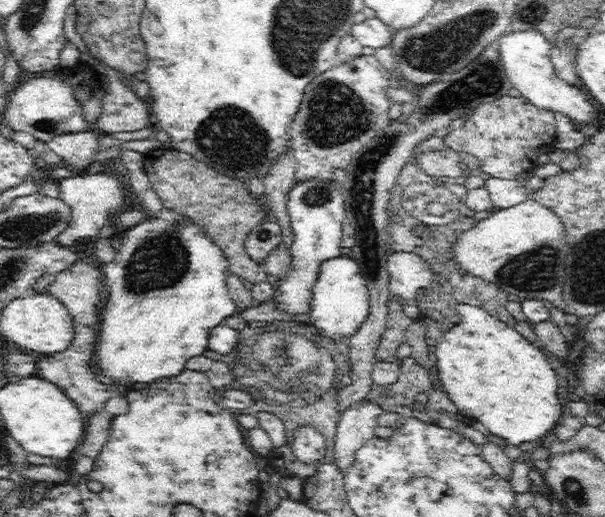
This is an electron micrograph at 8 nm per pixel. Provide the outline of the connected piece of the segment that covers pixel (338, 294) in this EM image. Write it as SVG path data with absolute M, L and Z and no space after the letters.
M340 255L320 265L312 287L309 321L330 341L345 341L354 335L369 314L369 293L355 259Z

